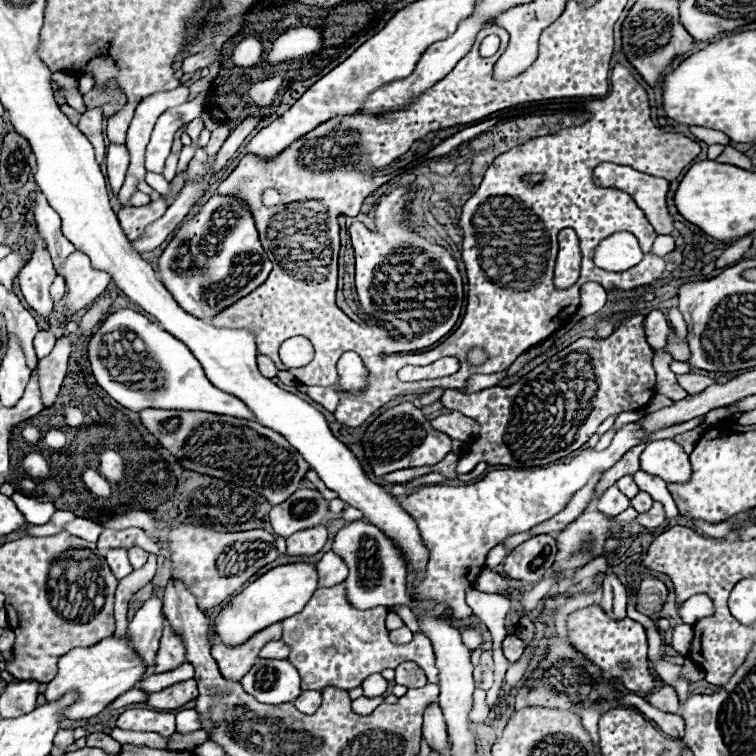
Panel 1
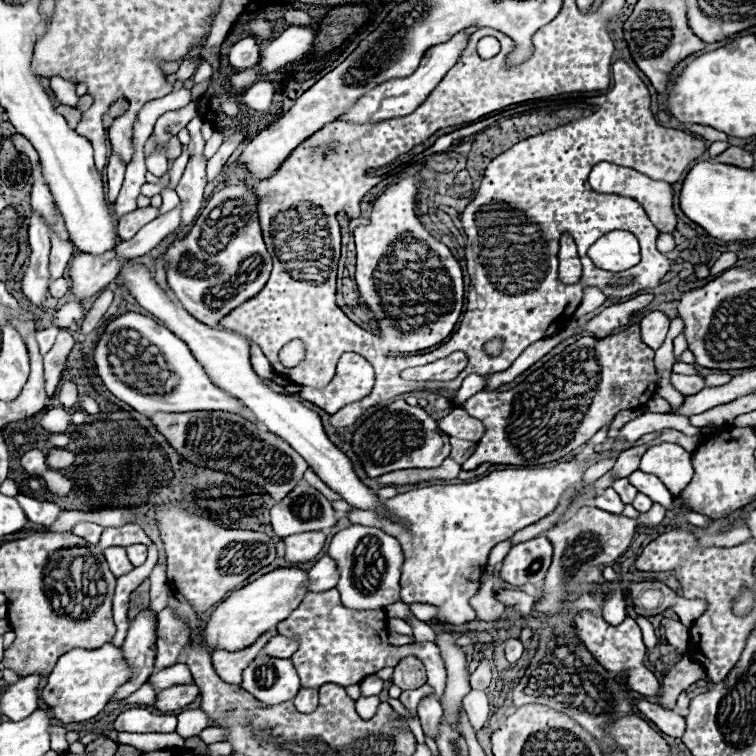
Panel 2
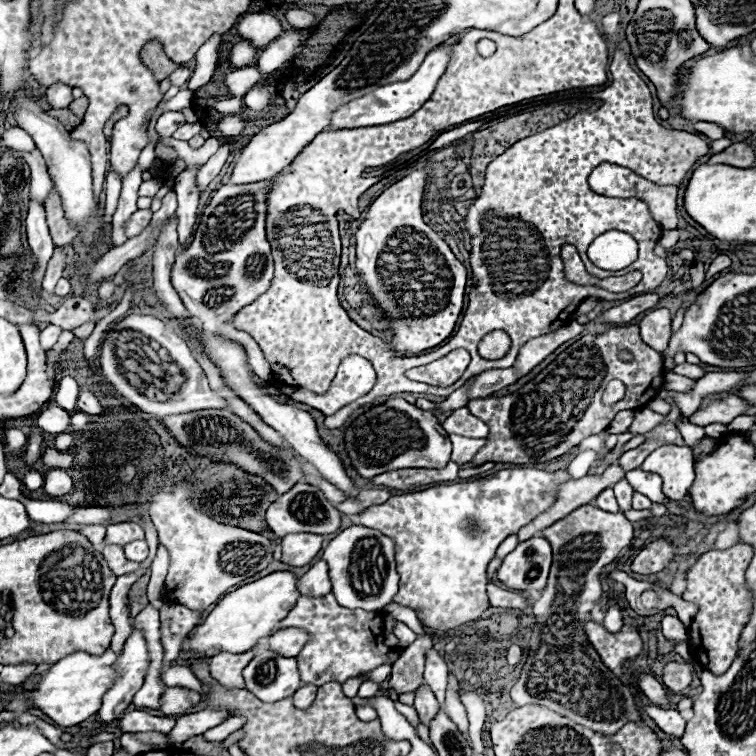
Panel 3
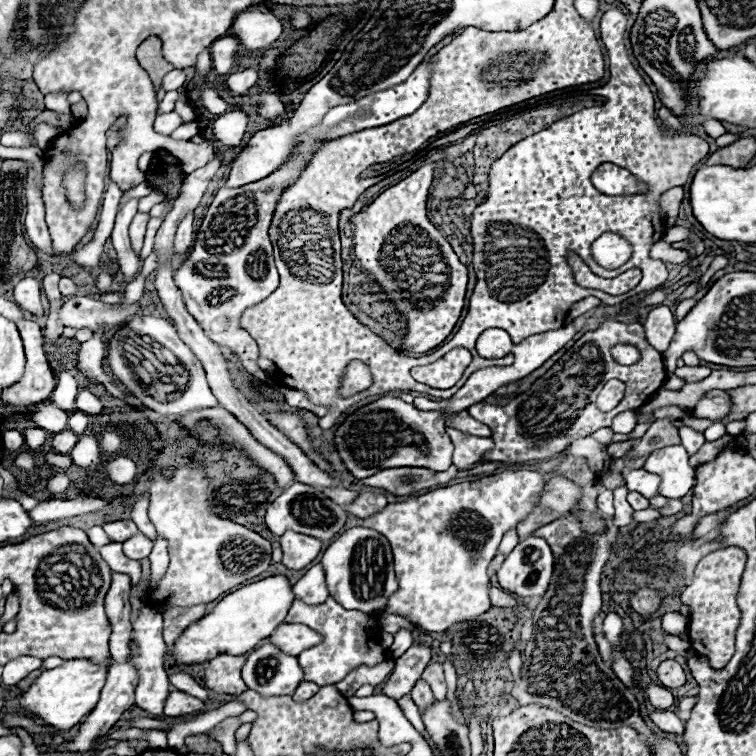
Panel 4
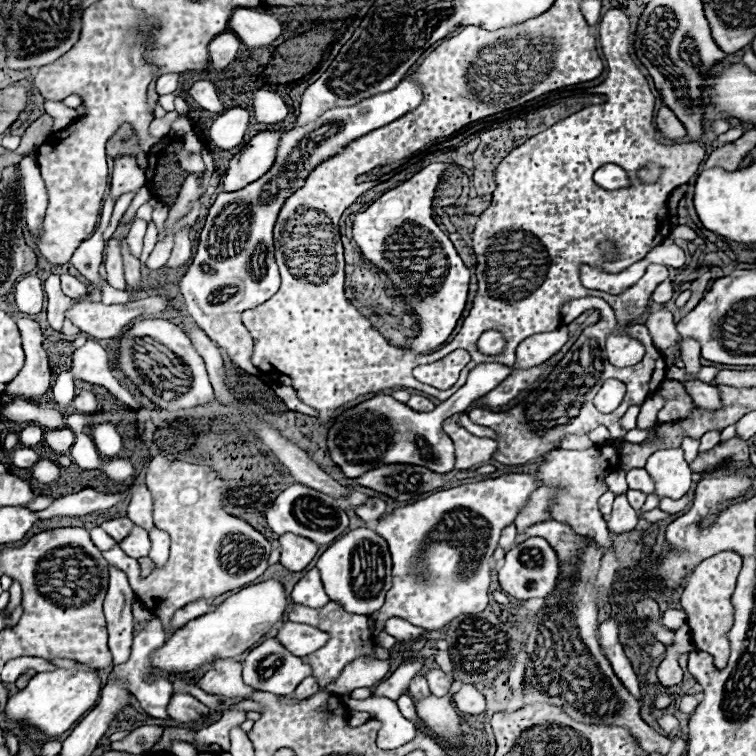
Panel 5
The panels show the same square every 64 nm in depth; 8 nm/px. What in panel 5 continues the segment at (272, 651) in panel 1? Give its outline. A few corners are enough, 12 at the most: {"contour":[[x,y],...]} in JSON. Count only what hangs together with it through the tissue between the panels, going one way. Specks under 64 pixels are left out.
{"contour":[[284,622],[276,636],[296,656],[322,648],[330,634]]}

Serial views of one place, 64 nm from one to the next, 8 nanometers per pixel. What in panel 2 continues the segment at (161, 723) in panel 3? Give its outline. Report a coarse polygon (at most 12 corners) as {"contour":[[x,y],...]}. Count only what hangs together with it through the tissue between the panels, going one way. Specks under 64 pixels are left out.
{"contour":[[144,708],[121,713],[116,731],[171,733],[172,714],[152,714]]}

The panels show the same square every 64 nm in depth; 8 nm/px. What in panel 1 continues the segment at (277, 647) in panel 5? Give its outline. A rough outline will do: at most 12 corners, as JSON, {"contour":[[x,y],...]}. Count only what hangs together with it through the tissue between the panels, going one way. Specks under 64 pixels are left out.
{"contour":[[258,658],[242,686],[262,704],[300,694],[288,660]]}

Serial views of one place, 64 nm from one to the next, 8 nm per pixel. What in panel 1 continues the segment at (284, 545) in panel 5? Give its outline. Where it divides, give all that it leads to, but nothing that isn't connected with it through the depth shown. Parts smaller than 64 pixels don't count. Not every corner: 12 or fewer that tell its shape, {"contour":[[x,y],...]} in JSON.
{"contour":[[326,526],[286,538],[288,556],[310,558],[326,544]]}

